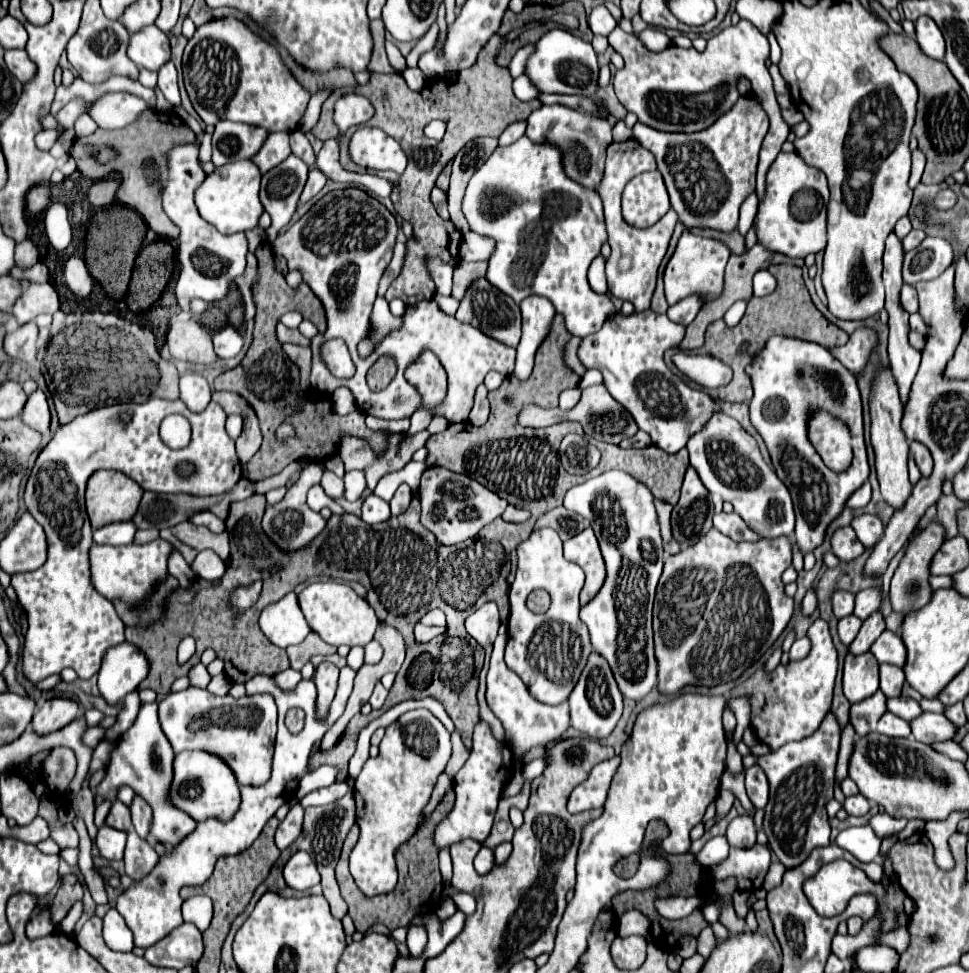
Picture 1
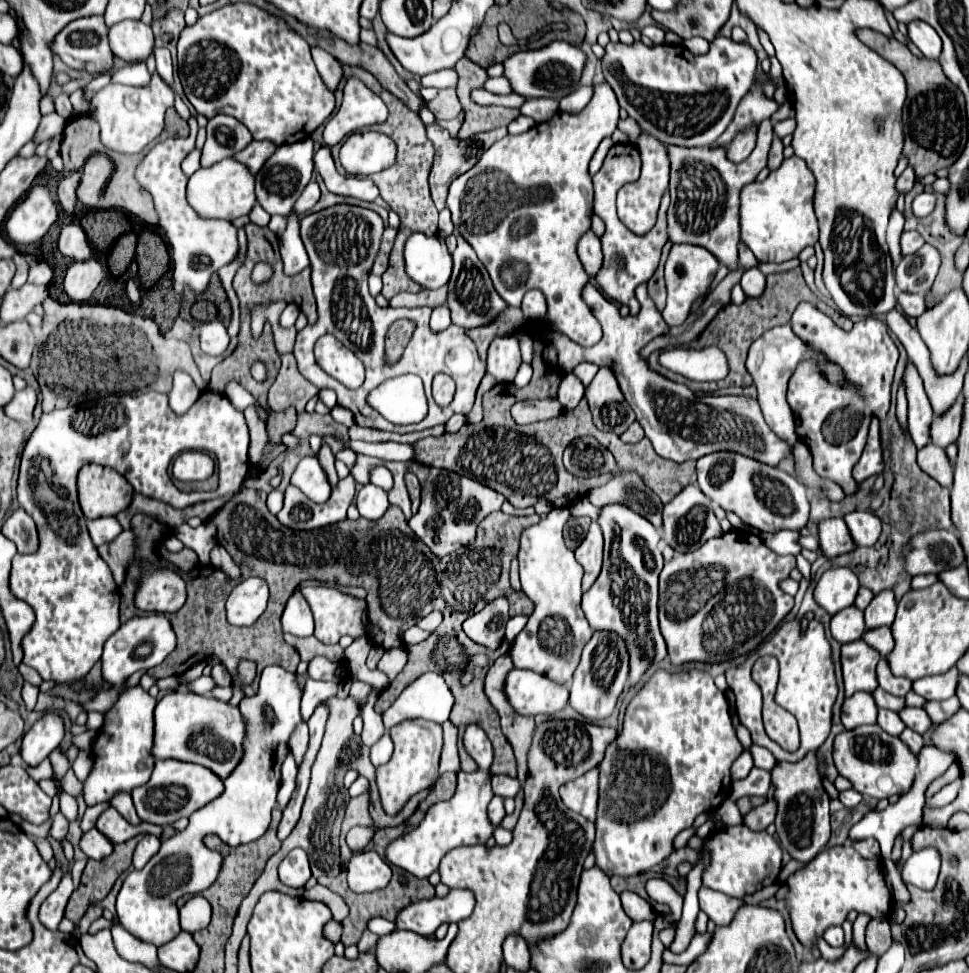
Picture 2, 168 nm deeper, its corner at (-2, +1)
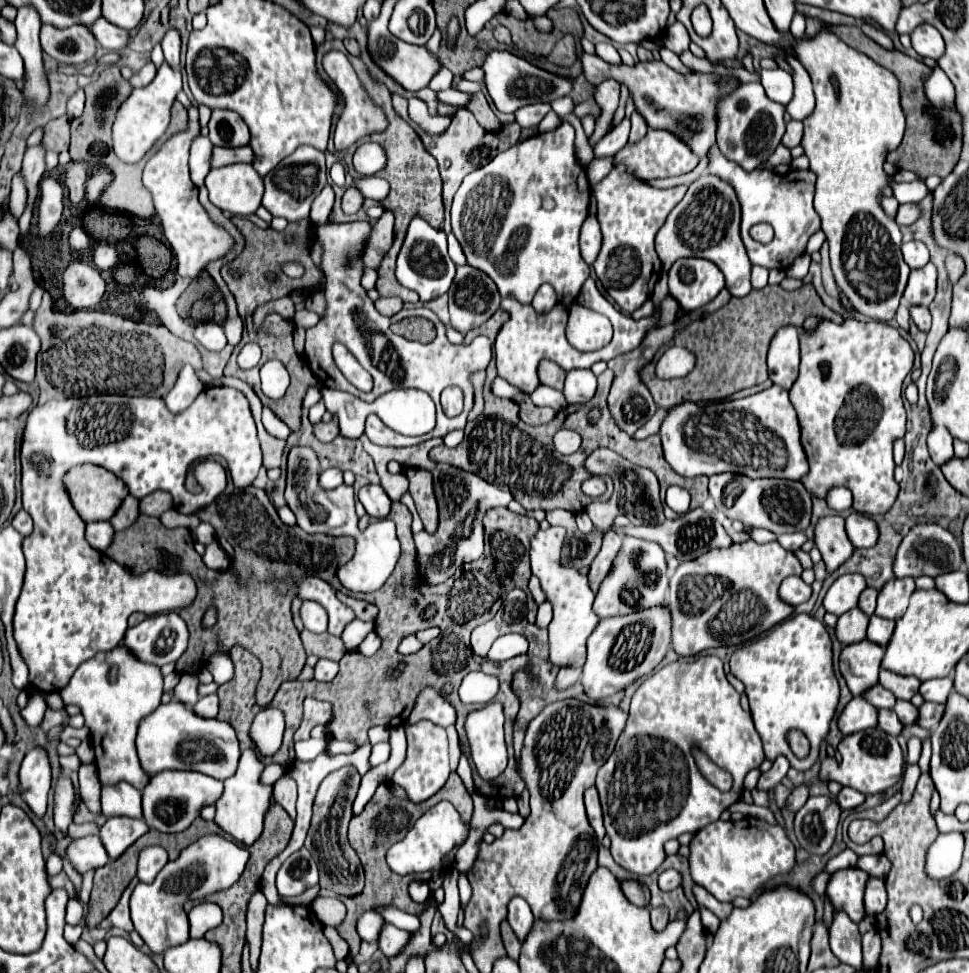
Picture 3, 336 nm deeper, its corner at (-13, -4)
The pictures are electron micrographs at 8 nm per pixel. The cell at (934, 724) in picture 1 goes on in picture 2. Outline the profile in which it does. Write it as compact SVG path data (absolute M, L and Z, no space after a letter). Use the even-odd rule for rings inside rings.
M906 708L900 712L902 722L918 734L926 734L932 728L932 720L924 708Z

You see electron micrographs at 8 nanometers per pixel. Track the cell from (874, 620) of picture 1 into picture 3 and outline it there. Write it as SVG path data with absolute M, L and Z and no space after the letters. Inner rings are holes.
M903 577L903 579L891 579L881 587L879 597L877 597L877 609L875 615L883 619L899 619L905 609L911 593L915 591L915 579L913 577Z

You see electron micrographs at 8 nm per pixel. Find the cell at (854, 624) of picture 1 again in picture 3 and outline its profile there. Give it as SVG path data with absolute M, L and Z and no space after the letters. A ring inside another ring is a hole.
M853 609L839 617L839 621L835 625L835 637L839 639L841 645L857 643L857 641L865 639L867 623L869 623L869 617L861 609Z

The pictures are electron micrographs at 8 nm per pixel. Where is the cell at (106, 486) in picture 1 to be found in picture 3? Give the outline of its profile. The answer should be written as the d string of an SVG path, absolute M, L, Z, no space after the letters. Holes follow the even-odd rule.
M77 465L73 469L69 469L65 473L65 491L69 495L69 501L73 503L75 511L81 515L81 519L85 519L85 523L89 521L109 521L117 507L121 505L123 497L129 493L125 489L125 483L115 477L111 471L97 467L97 465Z

